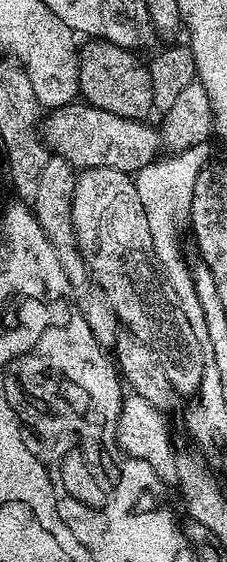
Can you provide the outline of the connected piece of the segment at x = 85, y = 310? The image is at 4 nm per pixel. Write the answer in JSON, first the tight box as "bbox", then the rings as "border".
{"bbox":[32,156,120,348],"border":[[[57,156],[47,157],[44,169],[40,172],[40,180],[36,180],[36,196],[32,199],[32,209],[40,228],[44,228],[44,236],[48,236],[48,244],[52,244],[52,252],[56,252],[56,260],[60,260],[60,268],[64,268],[64,276],[68,276],[68,288],[72,292],[76,308],[80,308],[80,316],[88,320],[88,328],[92,328],[92,336],[96,336],[98,343],[110,348],[116,340],[120,323],[112,304],[108,304],[108,296],[104,296],[100,284],[96,284],[78,247],[76,228],[72,222],[75,177],[75,167],[68,160]]]}

